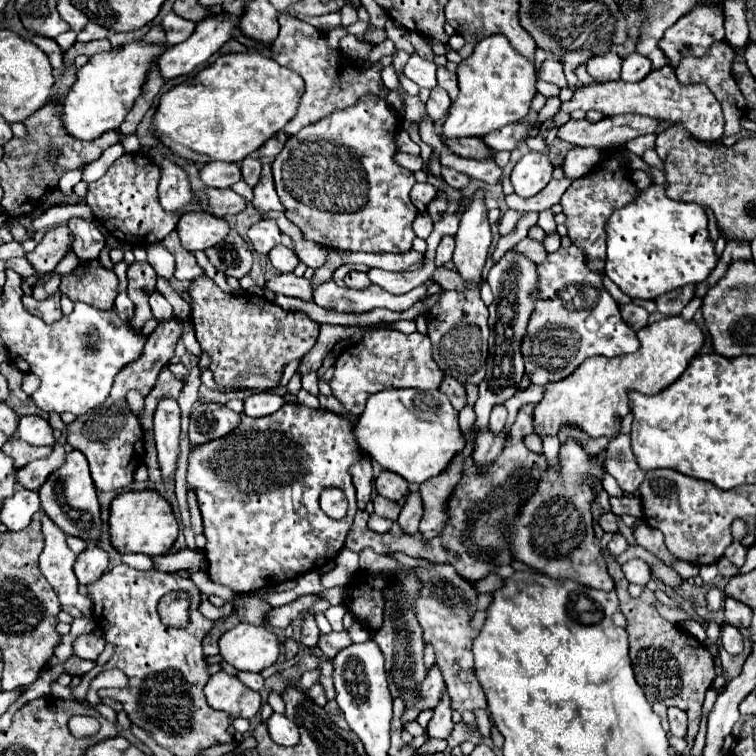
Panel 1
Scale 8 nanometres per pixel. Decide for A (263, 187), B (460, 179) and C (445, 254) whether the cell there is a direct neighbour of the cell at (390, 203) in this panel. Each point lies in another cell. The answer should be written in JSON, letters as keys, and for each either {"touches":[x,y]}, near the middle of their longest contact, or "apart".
{"A":{"touches":[275,189]},"B":"apart","C":"apart"}

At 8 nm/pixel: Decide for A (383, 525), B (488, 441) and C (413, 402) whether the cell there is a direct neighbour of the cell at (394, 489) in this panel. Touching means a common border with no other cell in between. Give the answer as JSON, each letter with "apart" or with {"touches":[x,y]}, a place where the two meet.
{"A":"apart","B":"apart","C":{"touches":[397,474]}}

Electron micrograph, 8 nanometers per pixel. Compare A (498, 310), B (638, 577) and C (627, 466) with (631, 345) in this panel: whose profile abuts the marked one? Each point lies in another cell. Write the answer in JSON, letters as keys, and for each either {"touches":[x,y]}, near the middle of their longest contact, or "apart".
{"A":{"touches":[529,319]},"B":"apart","C":"apart"}

